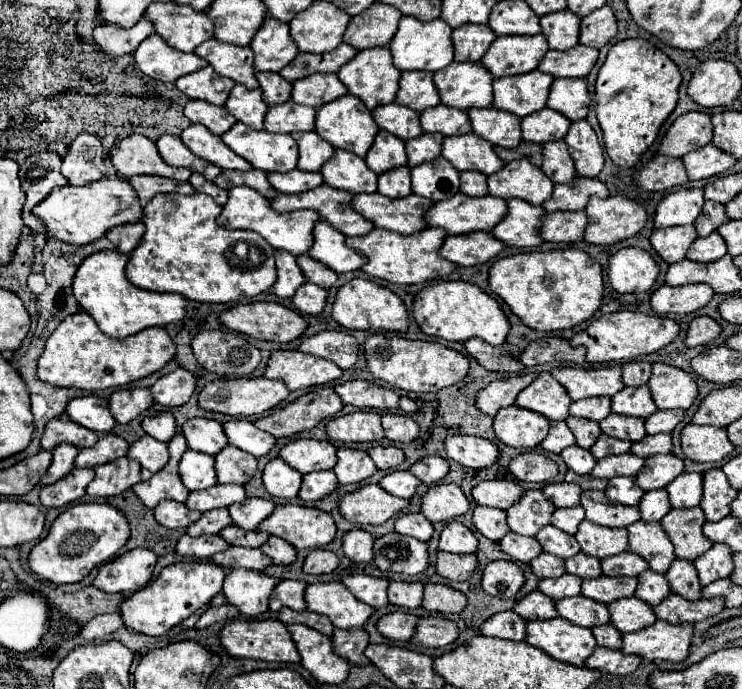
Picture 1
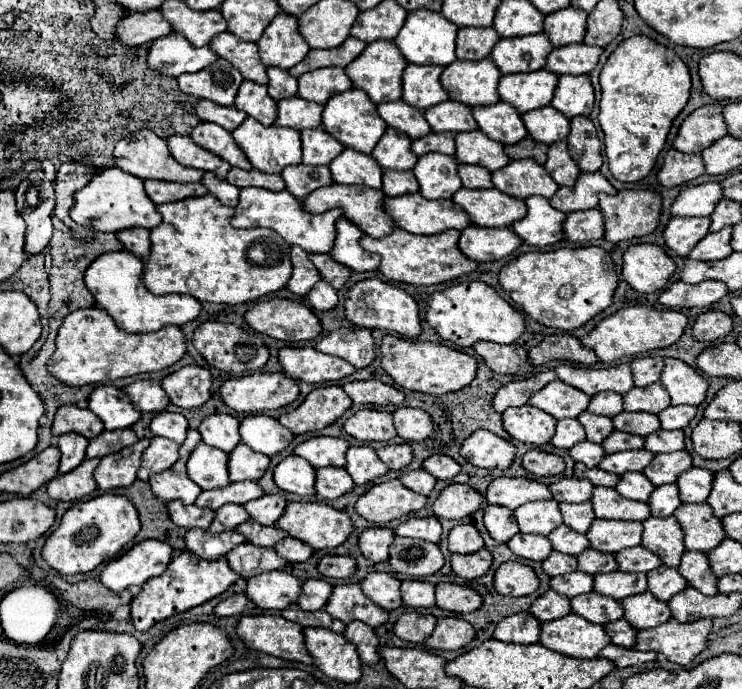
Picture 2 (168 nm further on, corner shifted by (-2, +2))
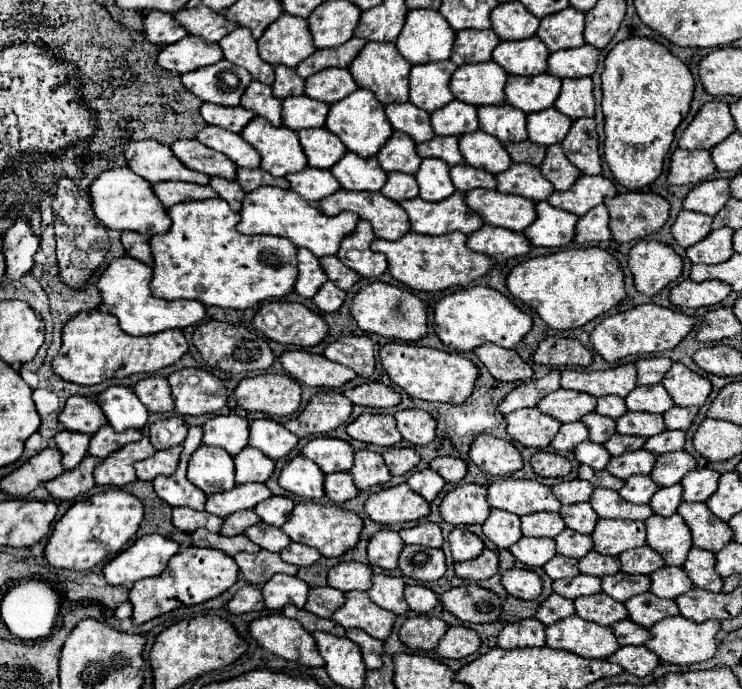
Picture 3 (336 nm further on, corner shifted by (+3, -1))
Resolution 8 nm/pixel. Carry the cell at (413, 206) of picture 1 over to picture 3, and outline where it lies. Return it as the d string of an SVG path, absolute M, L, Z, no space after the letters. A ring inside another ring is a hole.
M454 191L448 199L436 203L424 201L420 197L406 199L400 201L400 207L408 213L412 233L442 235L462 231L470 235L484 225L484 221L476 213L468 211L464 203L464 193L460 191Z

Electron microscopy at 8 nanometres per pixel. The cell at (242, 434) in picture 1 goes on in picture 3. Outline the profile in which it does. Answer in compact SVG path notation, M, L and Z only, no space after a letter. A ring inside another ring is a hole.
M254 419L250 423L250 447L260 449L270 459L280 459L288 455L298 443L298 437L290 433L282 423L272 419Z

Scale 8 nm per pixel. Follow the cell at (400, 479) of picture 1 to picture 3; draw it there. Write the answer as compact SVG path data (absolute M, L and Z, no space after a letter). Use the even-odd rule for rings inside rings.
M422 469L422 471L416 471L406 483L408 483L408 487L414 493L422 495L426 501L432 501L442 491L442 487L444 487L446 481L436 471Z

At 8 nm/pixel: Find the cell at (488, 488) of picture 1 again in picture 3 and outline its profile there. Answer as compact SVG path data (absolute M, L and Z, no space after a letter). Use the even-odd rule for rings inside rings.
M498 479L488 487L490 507L504 509L514 515L536 513L536 511L558 511L560 501L552 495L550 487L540 481L526 479Z

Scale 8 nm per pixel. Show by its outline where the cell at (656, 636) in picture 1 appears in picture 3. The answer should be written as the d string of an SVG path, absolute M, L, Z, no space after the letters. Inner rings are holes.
M676 615L676 617L662 619L660 623L656 623L650 629L652 639L646 643L646 647L666 663L692 665L692 663L698 663L698 661L708 661L716 653L716 633L718 633L718 629L720 629L720 621L696 623L696 621L684 619L682 615Z

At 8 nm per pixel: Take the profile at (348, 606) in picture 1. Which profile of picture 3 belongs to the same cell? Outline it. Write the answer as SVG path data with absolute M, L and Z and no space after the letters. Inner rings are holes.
M348 591L344 597L344 605L332 615L336 623L340 623L346 629L362 629L376 639L386 639L390 635L396 617L394 613L372 603L362 591Z

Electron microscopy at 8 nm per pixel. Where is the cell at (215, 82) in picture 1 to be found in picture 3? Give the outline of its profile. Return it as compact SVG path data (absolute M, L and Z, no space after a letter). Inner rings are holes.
M226 59L182 75L182 85L198 99L224 107L238 105L250 81L252 77L246 69L232 65Z

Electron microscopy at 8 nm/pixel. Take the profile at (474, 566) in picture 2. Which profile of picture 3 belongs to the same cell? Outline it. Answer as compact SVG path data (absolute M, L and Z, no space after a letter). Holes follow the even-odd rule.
M484 549L478 557L474 557L472 561L462 561L462 563L454 563L454 571L458 577L462 579L472 579L472 581L482 581L482 579L490 579L496 571L498 571L498 557L494 551Z

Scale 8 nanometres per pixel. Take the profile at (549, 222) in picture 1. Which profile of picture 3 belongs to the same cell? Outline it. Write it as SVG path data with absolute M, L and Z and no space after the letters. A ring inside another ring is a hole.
M604 205L594 207L588 211L588 215L580 217L576 223L576 237L574 241L578 245L584 243L600 243L610 241L610 229L608 229L608 209Z

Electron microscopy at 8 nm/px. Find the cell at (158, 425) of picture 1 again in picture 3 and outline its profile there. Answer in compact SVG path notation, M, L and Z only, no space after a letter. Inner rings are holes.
M178 415L170 419L158 419L150 425L150 443L154 445L154 449L168 449L180 445L186 437L186 431L188 425Z

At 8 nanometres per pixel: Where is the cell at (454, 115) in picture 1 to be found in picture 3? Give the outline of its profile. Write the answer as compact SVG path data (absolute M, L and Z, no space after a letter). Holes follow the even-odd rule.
M450 101L430 115L430 123L436 135L460 137L464 133L472 133L478 129L476 107L462 101Z

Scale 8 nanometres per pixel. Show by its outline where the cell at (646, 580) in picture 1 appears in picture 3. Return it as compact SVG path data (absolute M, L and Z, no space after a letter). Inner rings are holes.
M660 567L650 575L650 591L662 599L676 599L692 589L692 581L680 567Z

